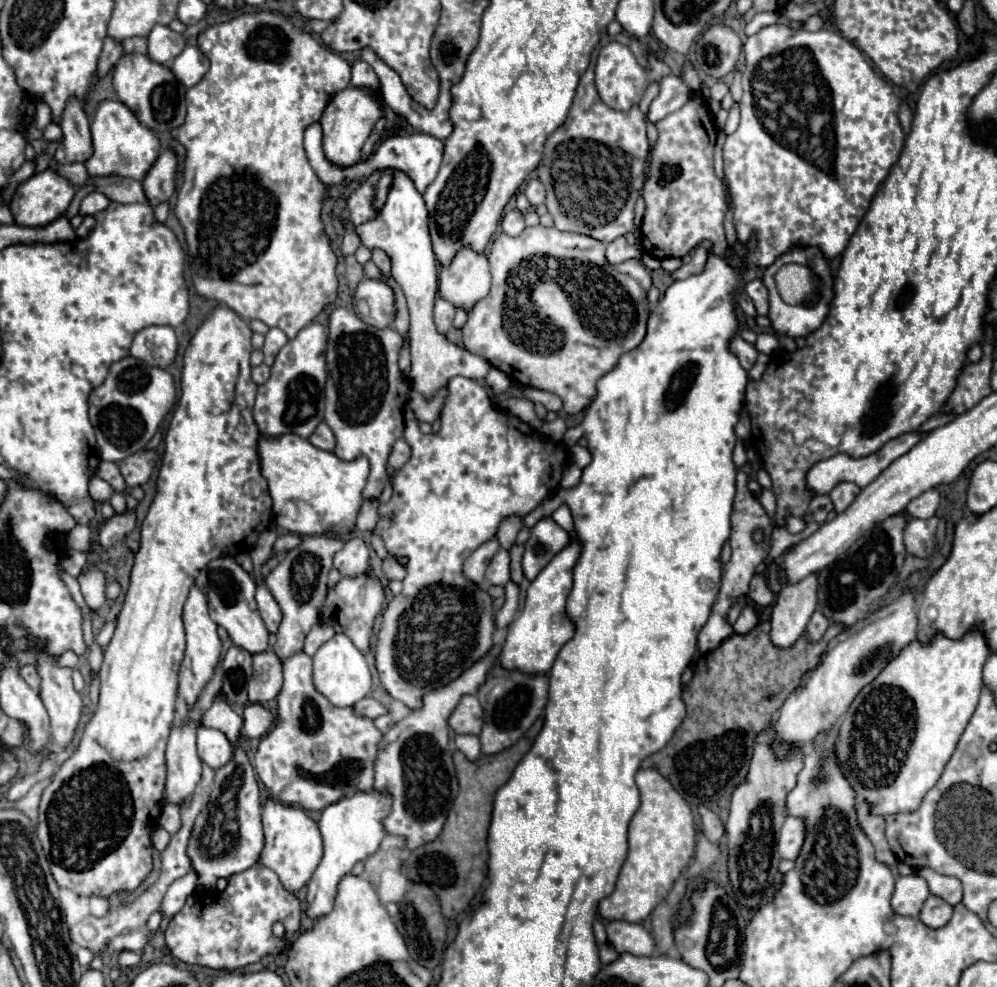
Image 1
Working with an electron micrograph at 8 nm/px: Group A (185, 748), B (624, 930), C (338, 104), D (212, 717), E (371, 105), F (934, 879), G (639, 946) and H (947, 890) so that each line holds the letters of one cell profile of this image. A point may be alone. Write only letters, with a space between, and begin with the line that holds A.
A
B G
C E
D
F H

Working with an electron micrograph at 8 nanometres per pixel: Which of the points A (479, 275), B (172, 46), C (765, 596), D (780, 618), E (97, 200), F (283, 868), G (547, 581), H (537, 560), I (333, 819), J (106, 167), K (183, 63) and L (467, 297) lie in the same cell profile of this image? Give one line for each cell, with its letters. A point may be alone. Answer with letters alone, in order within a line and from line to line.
A L
B
C
D
E
F
G
H
I
J
K

